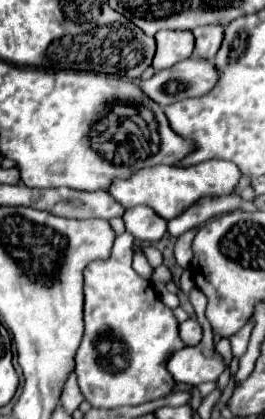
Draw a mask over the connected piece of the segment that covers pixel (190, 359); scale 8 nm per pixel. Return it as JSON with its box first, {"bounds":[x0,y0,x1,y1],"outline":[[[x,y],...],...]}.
{"bounds":[167,287,225,386],"outline":[[[195,287],[189,294],[189,300],[196,313],[197,321],[202,326],[203,338],[201,344],[197,346],[185,346],[177,350],[169,358],[167,370],[177,382],[197,386],[201,382],[215,382],[223,372],[225,364],[213,346],[212,327],[205,316],[207,297]]]}

